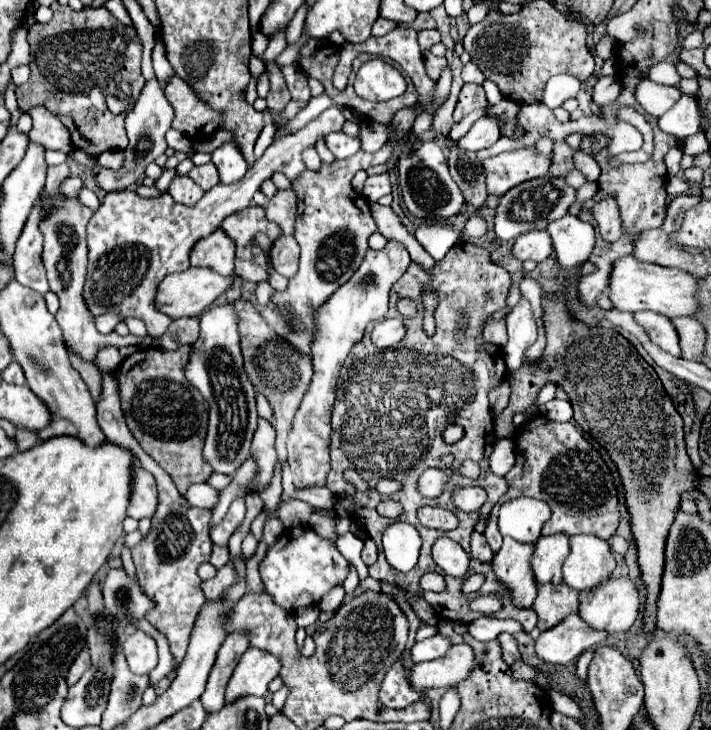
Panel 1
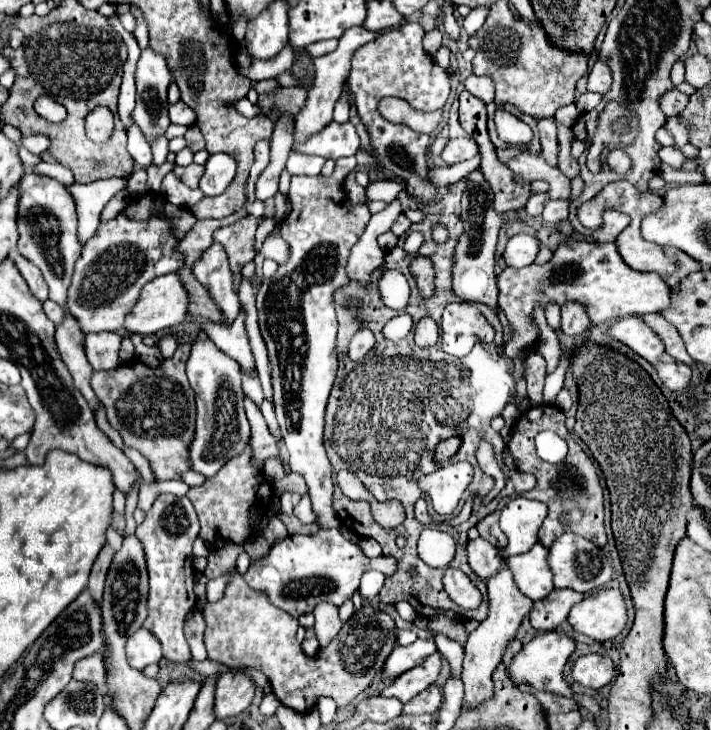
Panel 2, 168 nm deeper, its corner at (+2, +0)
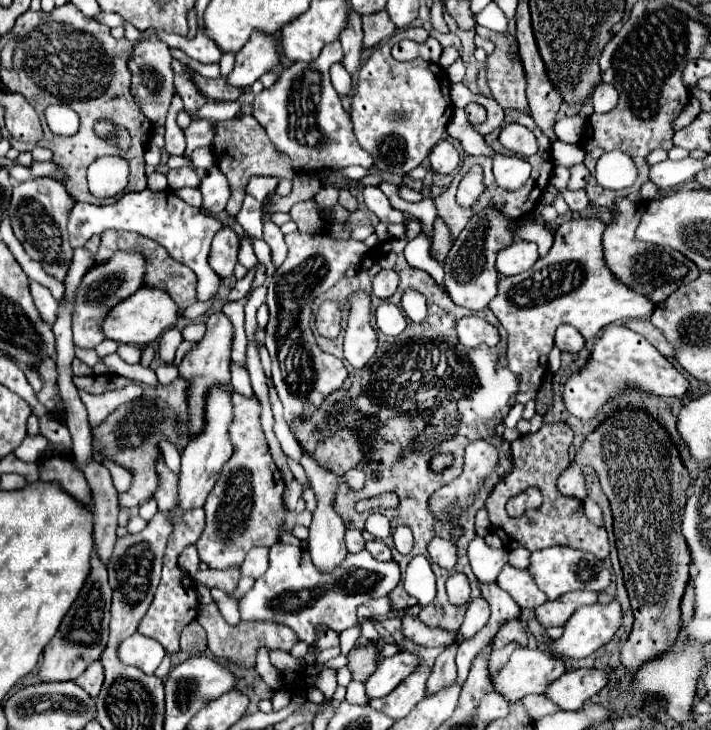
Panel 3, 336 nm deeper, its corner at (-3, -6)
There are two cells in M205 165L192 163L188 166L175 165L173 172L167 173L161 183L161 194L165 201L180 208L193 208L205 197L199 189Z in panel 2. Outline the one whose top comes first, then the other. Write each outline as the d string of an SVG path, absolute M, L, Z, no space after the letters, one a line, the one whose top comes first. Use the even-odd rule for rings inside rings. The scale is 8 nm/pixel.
M192 163L188 166L175 165L173 173L179 177L179 180L183 181L185 185L191 188L199 188L199 182L203 177L205 165L199 165Z
M173 172L167 173L164 177L161 194L166 202L170 201L172 205L178 205L180 208L193 208L205 197L201 189L188 187Z

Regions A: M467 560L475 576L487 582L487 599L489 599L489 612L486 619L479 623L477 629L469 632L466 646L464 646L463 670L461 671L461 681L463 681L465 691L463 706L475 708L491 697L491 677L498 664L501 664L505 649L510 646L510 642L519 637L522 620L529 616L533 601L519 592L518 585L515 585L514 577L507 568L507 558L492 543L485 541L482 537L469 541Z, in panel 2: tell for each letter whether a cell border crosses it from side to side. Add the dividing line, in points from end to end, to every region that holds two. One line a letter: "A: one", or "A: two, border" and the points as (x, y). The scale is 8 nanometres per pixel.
A: two, border (503, 556), (500, 559), (500, 567), (487, 581)

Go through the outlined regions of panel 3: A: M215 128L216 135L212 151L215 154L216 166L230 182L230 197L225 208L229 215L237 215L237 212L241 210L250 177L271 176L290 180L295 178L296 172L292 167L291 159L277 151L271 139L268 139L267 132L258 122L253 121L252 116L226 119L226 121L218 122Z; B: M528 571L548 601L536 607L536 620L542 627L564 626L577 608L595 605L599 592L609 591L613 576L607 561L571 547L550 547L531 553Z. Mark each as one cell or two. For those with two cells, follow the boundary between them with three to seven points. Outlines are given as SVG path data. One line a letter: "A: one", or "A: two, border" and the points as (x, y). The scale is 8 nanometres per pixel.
A: one
B: two, border (598, 592), (587, 589), (570, 590), (552, 600), (548, 600)

